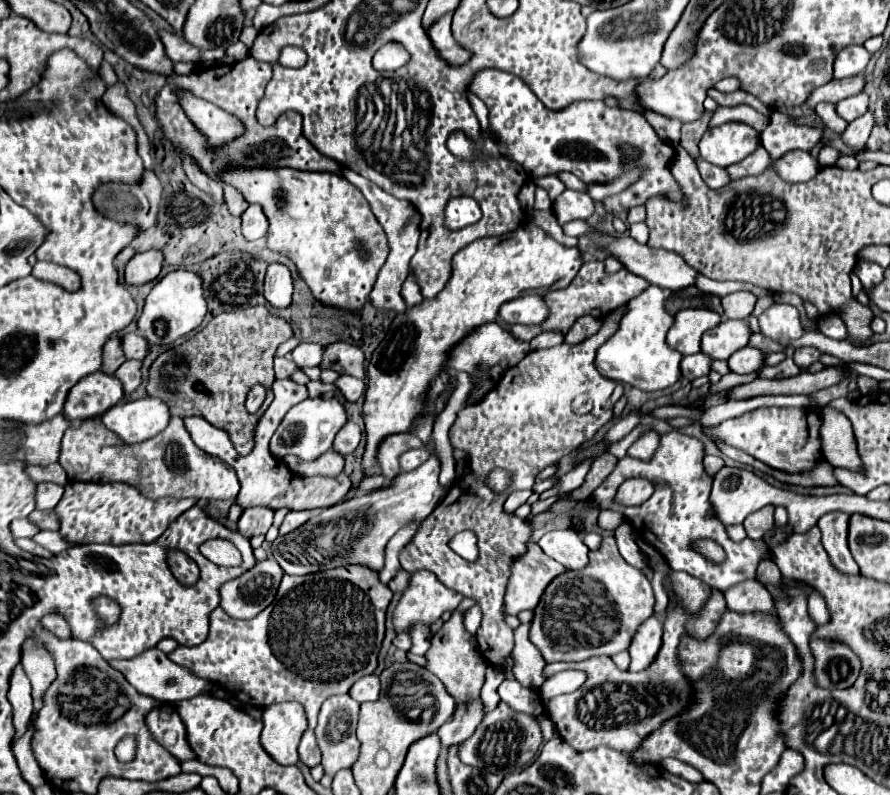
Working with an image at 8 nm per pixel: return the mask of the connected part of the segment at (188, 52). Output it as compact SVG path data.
M158 30L164 50L172 62L198 62L198 48L188 44L180 34Z

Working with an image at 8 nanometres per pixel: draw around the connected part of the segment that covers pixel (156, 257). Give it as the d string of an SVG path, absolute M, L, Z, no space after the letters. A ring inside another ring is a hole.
M148 250L142 254L136 254L126 264L126 284L146 284L158 278L162 270L162 252L160 250Z

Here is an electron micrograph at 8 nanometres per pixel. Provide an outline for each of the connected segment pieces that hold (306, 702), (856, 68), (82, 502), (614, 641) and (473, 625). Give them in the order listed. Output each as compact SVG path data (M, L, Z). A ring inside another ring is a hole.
M364 566L334 568L308 576L284 574L274 602L252 620L234 620L222 608L210 614L210 634L198 646L178 646L168 658L190 670L194 676L220 684L232 698L250 706L270 706L274 702L300 702L308 712L310 728L316 728L320 706L334 694L344 694L366 674L376 670L376 658L384 640L386 608L392 600L392 590L378 580L378 574Z
M846 46L834 60L834 78L850 78L862 74L870 60L870 52L864 46Z
M68 482L64 498L56 506L60 522L58 532L72 544L136 544L156 542L172 520L196 504L194 498L186 500L150 500L128 484L92 484L92 482Z
M606 536L598 550L590 552L590 562L582 570L566 570L544 590L530 626L530 642L542 652L546 662L582 662L592 656L614 656L630 646L636 628L654 614L654 592L650 580L630 566L618 552L616 538Z
M472 606L468 612L464 612L464 628L474 634L480 626L480 608L478 606Z

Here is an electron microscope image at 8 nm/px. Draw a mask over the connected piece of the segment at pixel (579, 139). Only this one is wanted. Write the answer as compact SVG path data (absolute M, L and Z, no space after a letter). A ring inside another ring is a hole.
M484 68L478 70L470 82L474 92L488 106L488 130L480 132L478 140L470 140L464 132L456 130L448 136L448 150L464 162L488 160L506 156L508 160L524 166L532 180L552 176L560 170L576 174L582 182L610 184L632 168L644 168L644 174L626 190L602 200L608 214L630 210L632 206L646 204L652 196L664 196L670 202L682 200L682 190L672 174L676 150L668 140L662 140L642 112L608 108L602 100L578 100L562 110L548 110L536 94L514 74ZM620 146L630 146L638 152L636 158L624 160Z

